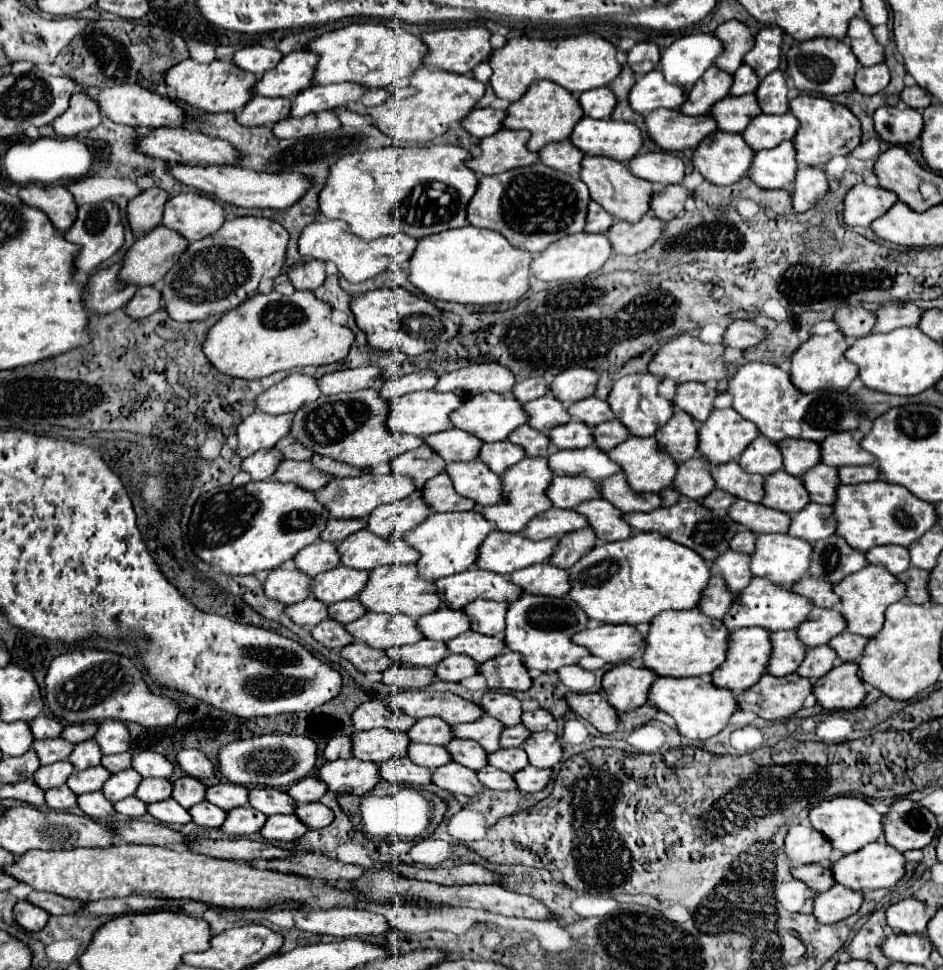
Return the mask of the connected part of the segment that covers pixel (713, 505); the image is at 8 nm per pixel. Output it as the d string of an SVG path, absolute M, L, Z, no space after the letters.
M713 490L711 494L707 494L703 500L701 500L701 506L705 506L707 510L727 510L727 506L731 506L735 498L727 496L727 494L721 494L721 490Z

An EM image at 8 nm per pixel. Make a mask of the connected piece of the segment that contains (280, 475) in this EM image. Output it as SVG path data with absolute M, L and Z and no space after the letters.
M283 460L277 470L271 476L277 482L291 482L297 484L303 490L319 490L319 486L325 486L329 476L327 474L319 474L319 470L315 470L307 460L305 462L295 462L295 460Z

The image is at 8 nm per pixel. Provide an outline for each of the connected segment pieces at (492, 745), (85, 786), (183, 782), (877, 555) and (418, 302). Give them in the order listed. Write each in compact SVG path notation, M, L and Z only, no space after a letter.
M483 714L477 722L451 726L451 732L459 734L455 738L469 738L479 742L485 752L495 752L499 750L499 734L503 728L505 726L497 718L489 718L487 714Z
M93 766L93 768L87 768L83 772L73 772L69 778L67 778L67 786L75 792L75 794L85 794L85 792L95 792L95 790L101 790L103 782L109 778L111 774L107 770L103 770L103 766Z
M181 776L173 782L173 794L171 798L177 800L183 808L191 808L199 802L203 802L205 794L205 784L195 780L195 778L187 778L187 776Z
M875 546L865 552L865 560L873 566L885 566L891 574L899 574L909 568L907 548L903 546Z
M401 286L379 288L379 290L371 290L371 292L367 292L359 298L353 298L351 312L355 314L357 326L367 334L367 340L369 340L371 346L375 346L379 350L401 350L407 356L419 356L419 354L437 350L437 348L445 346L451 338L455 338L461 330L461 326L457 322L453 322L451 318L447 318L445 312L441 308L437 308L431 300L415 296L415 294L411 294L409 290L405 290Z

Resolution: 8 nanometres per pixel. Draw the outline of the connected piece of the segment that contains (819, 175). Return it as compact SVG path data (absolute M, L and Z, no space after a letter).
M801 166L793 188L793 206L799 212L813 208L829 192L829 180L819 166Z

